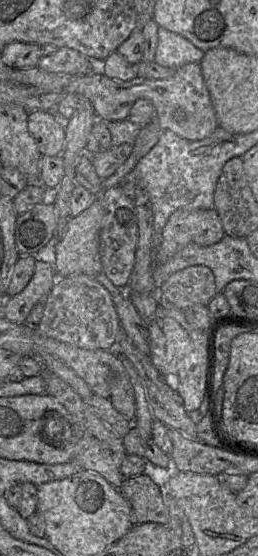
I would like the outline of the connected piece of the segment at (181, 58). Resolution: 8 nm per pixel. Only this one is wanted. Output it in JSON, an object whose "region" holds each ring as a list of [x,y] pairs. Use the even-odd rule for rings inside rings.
{"region":[[[158,26],[154,62],[177,69],[187,63],[200,63],[204,52],[186,38]]]}

